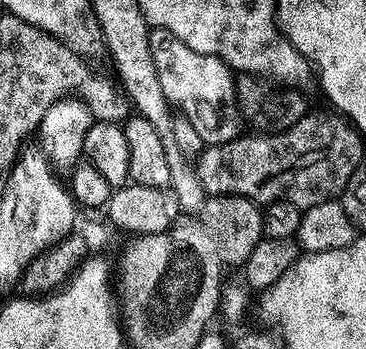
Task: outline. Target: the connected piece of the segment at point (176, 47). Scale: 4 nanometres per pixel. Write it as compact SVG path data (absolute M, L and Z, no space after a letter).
M177 41L165 42L153 48L156 76L163 95L170 107L194 126L202 140L213 140L218 131L218 118L222 115L222 78L228 75L228 68L216 57L196 53L196 49L188 49L188 45Z

